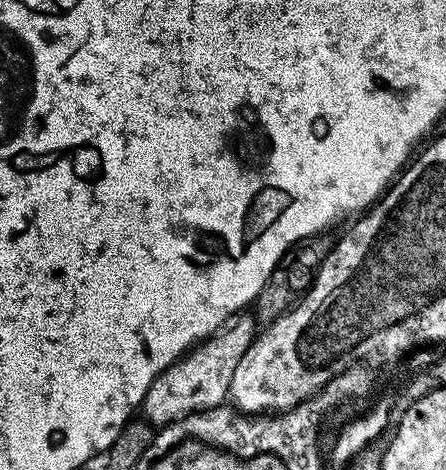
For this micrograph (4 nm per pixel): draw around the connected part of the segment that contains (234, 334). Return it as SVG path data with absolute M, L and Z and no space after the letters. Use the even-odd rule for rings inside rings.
M251 318L243 319L236 319L208 340L196 344L192 351L169 365L152 382L141 405L146 423L152 426L171 424L175 420L193 415L194 412L207 412L211 408L218 408L228 399L233 370L237 370L237 362L241 362L245 350L249 350L257 335L256 321Z

